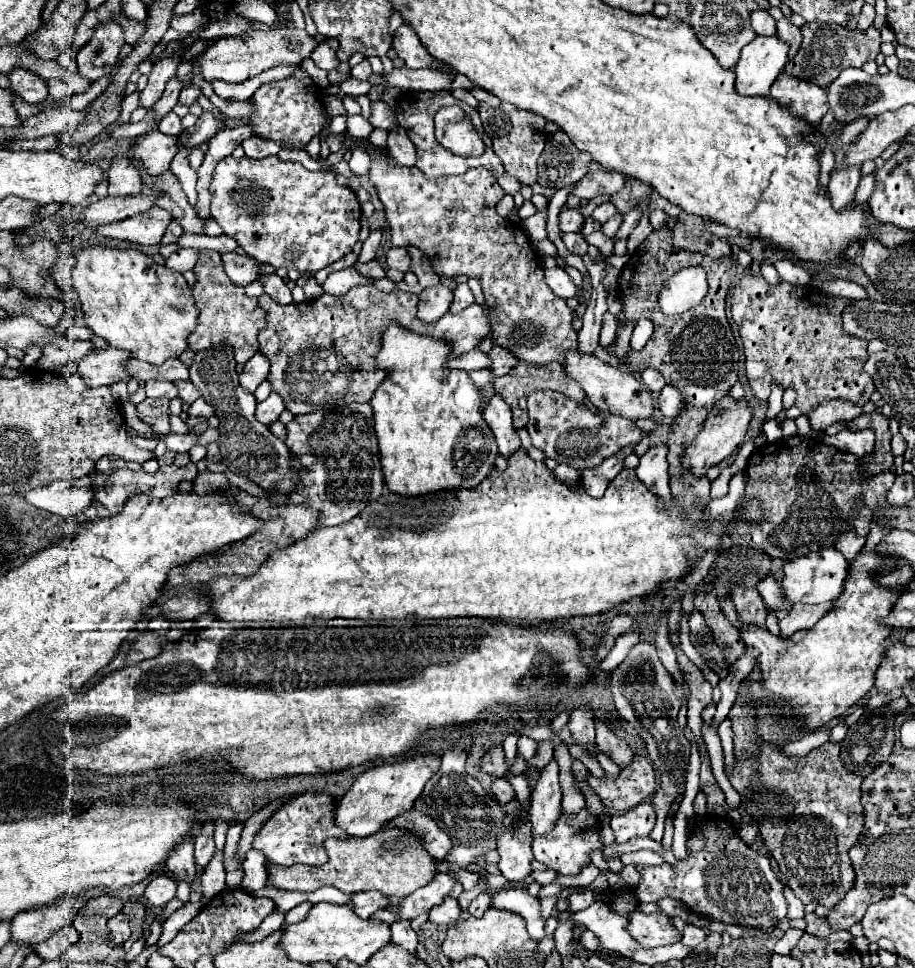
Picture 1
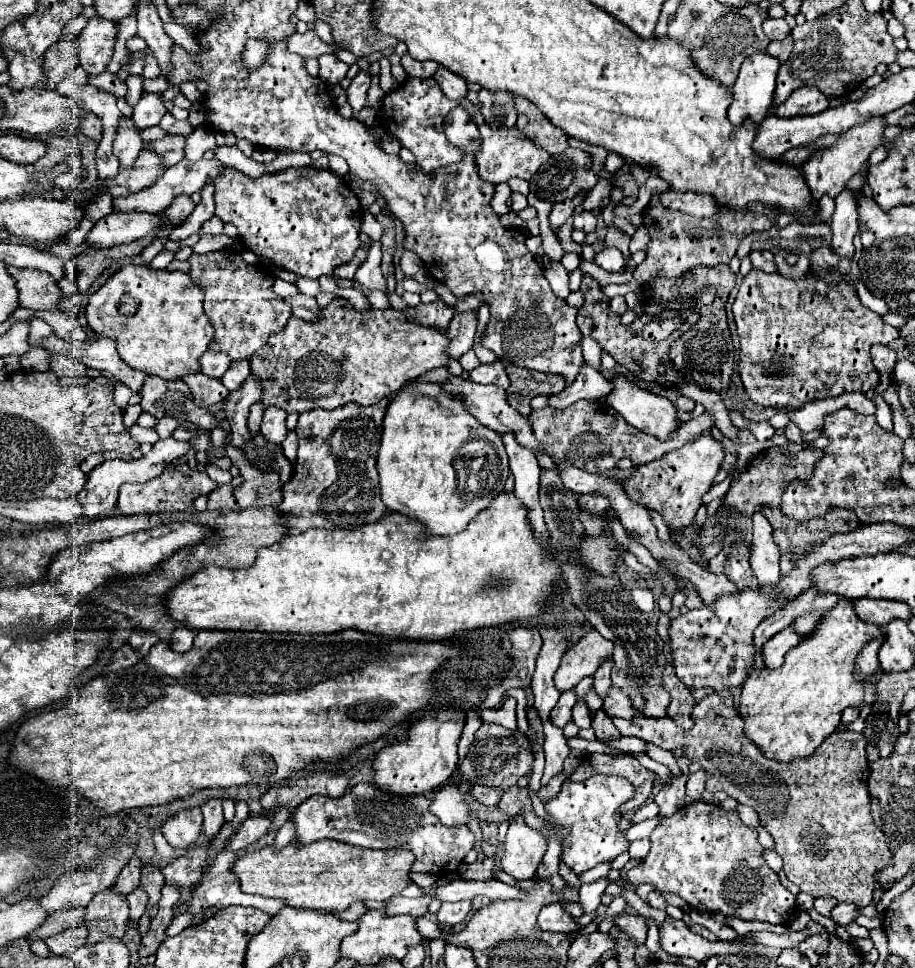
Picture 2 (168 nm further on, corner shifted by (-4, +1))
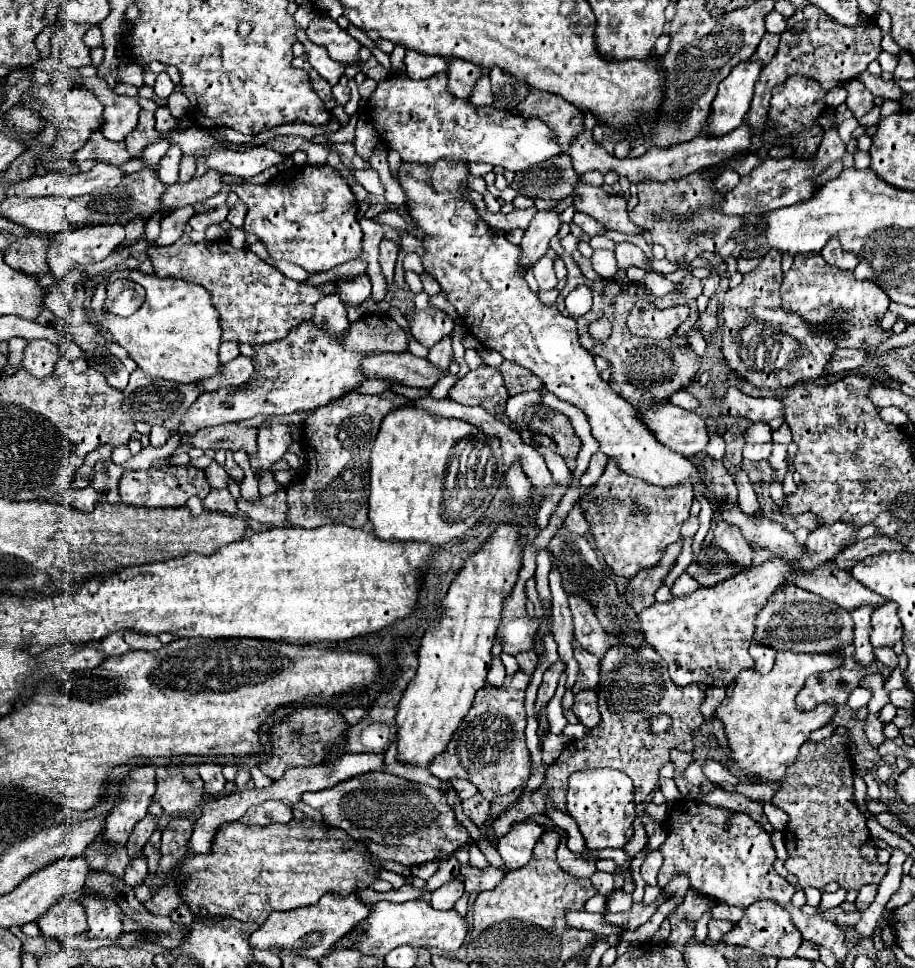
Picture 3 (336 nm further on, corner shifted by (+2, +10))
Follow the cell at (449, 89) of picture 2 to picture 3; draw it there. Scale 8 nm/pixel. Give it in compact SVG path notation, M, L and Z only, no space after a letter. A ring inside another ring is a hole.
M446 58L448 64L448 92L456 98L468 98L472 86L482 76L482 68L462 58Z

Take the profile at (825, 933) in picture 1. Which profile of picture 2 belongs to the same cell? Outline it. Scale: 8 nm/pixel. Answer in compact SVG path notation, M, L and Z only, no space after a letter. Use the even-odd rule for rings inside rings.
M840 903L840 905L832 911L832 919L834 919L838 925L848 925L848 923L852 923L852 921L858 917L858 911L860 911L860 907L856 907L856 905Z

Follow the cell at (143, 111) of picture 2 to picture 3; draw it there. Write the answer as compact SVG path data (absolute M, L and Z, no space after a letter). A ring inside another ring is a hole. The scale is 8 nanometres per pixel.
M142 110L140 116L138 116L138 124L134 126L134 130L129 132L126 136L126 144L128 144L128 150L132 150L132 156L138 158L138 150L146 148L148 144L154 142L156 138L155 117L154 112L148 112L148 110Z

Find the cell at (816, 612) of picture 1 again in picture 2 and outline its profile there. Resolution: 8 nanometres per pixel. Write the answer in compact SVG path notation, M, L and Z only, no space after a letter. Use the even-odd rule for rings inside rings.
M786 627L782 633L774 635L766 647L762 647L762 659L764 659L764 665L768 669L776 669L784 663L784 655L788 649L792 649L794 645L798 645L800 637L798 633L792 629L792 627Z

